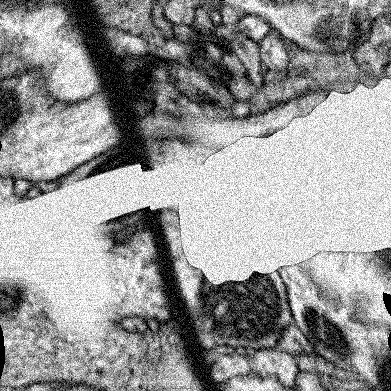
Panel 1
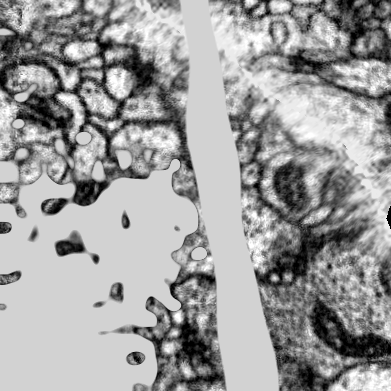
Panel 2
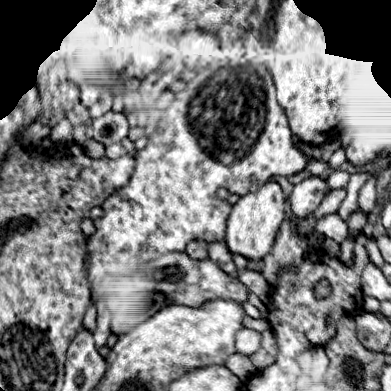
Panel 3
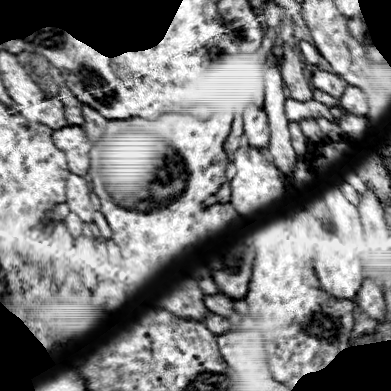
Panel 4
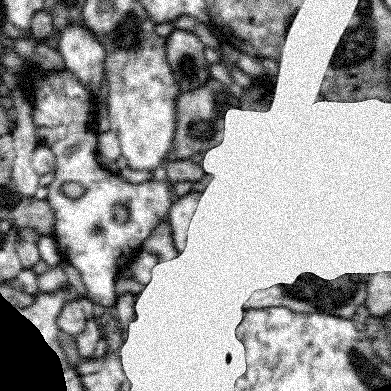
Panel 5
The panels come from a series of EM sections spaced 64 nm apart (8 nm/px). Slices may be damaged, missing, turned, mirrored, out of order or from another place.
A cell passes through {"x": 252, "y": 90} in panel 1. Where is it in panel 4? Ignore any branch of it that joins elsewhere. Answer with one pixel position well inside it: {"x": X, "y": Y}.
{"x": 310, "y": 130}

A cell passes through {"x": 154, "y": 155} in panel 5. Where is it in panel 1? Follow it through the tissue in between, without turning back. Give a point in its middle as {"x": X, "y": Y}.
{"x": 2, "y": 134}

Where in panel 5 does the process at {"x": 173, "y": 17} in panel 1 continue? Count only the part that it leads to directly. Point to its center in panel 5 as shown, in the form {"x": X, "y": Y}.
{"x": 26, "y": 248}

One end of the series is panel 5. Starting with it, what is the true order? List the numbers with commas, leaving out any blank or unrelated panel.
5, 2, 3, 4, 1

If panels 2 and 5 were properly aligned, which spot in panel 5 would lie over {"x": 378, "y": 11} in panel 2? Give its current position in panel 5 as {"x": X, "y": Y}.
{"x": 17, "y": 69}

